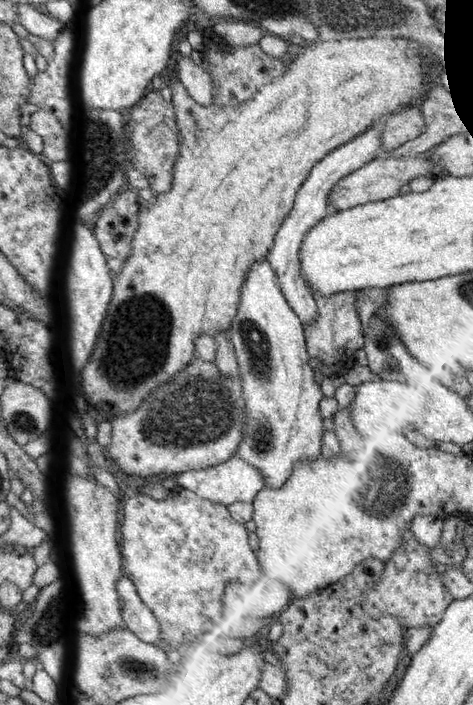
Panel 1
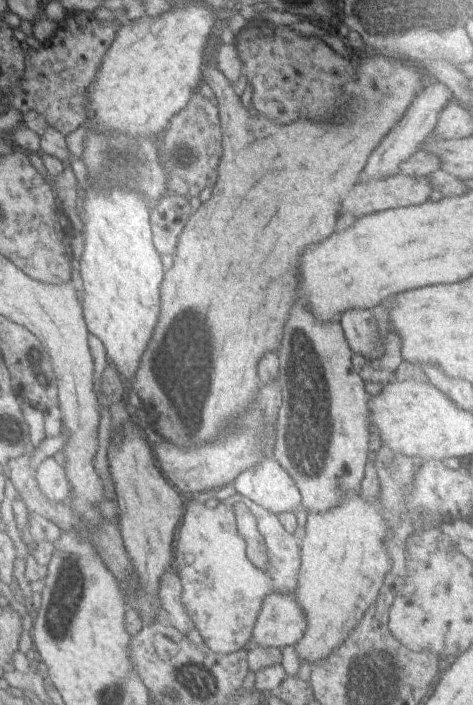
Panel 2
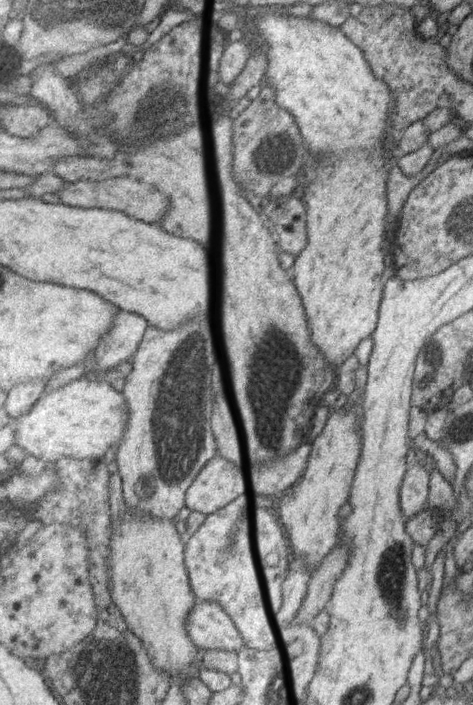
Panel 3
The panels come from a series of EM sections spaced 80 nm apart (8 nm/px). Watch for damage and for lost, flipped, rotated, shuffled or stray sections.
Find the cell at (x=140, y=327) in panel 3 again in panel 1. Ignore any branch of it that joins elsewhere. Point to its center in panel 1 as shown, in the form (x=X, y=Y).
(x=311, y=206)

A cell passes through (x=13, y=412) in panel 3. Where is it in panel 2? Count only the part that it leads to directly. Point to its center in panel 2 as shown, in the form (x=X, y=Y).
(x=462, y=393)

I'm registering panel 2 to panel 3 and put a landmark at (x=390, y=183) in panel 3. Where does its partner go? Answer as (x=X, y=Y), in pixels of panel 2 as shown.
(x=72, y=182)

